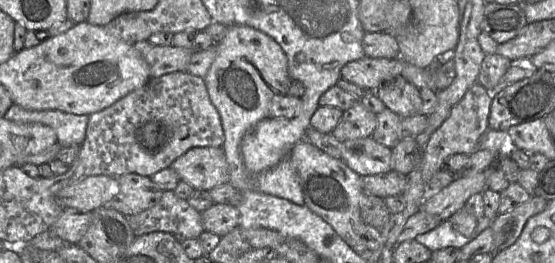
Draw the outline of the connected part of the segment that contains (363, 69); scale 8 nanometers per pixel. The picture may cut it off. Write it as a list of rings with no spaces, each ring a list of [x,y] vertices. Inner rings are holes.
[[[363,58],[347,63],[341,78],[369,90],[376,91],[383,83],[401,75],[402,60],[397,58]]]

